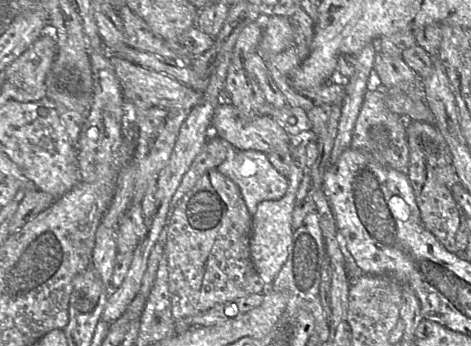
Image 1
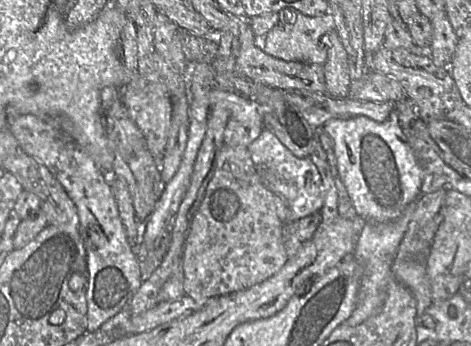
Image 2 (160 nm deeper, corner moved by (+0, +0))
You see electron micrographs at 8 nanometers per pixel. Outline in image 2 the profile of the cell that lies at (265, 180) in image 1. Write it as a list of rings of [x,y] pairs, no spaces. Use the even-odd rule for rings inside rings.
[[[268,129],[247,148],[262,184],[275,196],[277,213],[285,225],[319,214],[326,192],[319,170],[309,157],[294,156]]]

